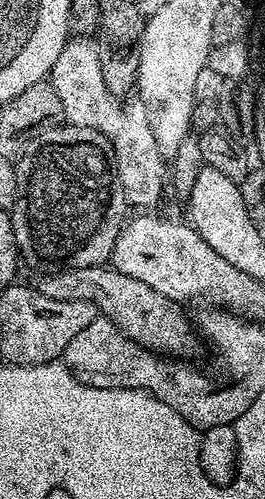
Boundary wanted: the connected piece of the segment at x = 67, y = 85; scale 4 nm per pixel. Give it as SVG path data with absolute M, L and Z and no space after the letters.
M71 38L67 40L66 45L64 46L64 50L60 54L60 58L56 58L56 66L52 66L52 70L50 71L50 75L48 77L48 83L50 83L54 87L54 92L58 96L61 115L66 115L67 117L65 119L69 121L69 123L75 124L76 126L84 126L85 128L91 128L92 130L96 130L100 134L104 134L104 138L108 138L108 142L112 146L114 155L118 158L118 177L120 178L120 182L124 186L124 194L126 195L127 205L134 207L135 204L135 206L138 207L138 210L153 209L150 207L152 207L153 204L161 198L162 191L167 191L168 188L167 157L161 152L160 149L158 149L158 143L156 142L156 138L152 134L152 126L149 122L146 121L145 111L139 110L137 107L135 107L136 109L125 108L125 106L122 105L123 101L119 99L119 97L113 96L112 93L108 90L108 86L104 82L104 74L102 73L102 67L100 66L100 58L98 57L97 43L95 43L95 41L90 38Z

